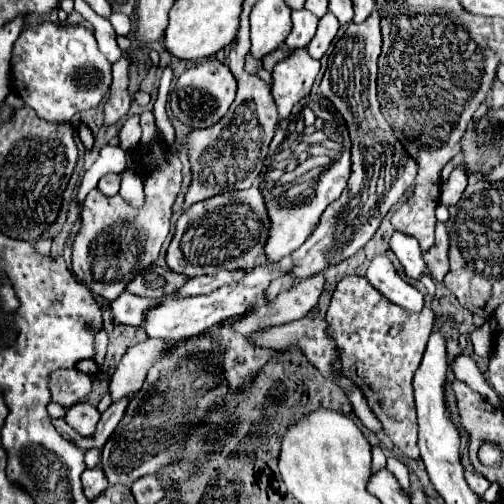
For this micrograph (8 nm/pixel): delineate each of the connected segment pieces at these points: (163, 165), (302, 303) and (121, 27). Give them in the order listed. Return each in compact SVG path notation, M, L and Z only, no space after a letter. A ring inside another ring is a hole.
M142 112L142 140L136 148L140 160L156 162L156 170L144 180L146 204L144 208L128 206L122 196L106 198L106 202L84 202L82 204L82 228L74 242L72 252L72 272L86 284L94 294L104 300L116 300L126 284L146 270L160 254L160 248L170 230L170 208L180 192L182 184L182 164L180 158L166 152L160 142L156 142L156 124L152 112Z
M322 274L296 282L296 288L276 296L276 300L272 300L272 304L268 304L268 302L260 304L250 314L232 322L232 328L244 336L250 336L264 328L282 326L282 324L294 322L298 318L304 318L316 306L318 298L322 294L322 286L324 286Z
M112 11L109 20L118 36L127 36L130 33L131 19L125 14Z

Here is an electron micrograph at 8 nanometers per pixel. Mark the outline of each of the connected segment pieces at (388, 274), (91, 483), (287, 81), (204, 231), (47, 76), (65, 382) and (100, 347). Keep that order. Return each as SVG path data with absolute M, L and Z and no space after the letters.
M376 256L370 262L366 278L390 302L394 302L402 308L408 308L408 310L422 310L424 308L424 296L414 286L410 286L408 282L404 282L398 276L396 268L392 266L392 262L386 256Z
M86 470L82 474L82 484L84 484L84 494L88 500L94 500L100 492L108 488L108 480L102 470Z
M294 50L292 56L280 60L272 70L270 92L276 100L280 118L288 118L294 104L310 94L314 78L320 70L320 62L314 60L308 50Z
M248 188L248 190L236 190L236 192L224 192L214 198L202 200L188 208L176 222L174 228L174 238L168 246L166 252L166 264L172 272L186 274L188 278L202 276L202 274L212 274L220 270L248 270L256 268L260 264L266 264L264 260L264 240L268 240L268 210L264 204L264 196L260 188Z
M52 22L38 24L20 34L12 48L12 84L14 92L24 98L24 104L36 110L36 114L50 122L68 122L74 114L94 108L106 96L112 84L112 66L98 50L94 34L80 26L56 26Z
M70 368L70 370L60 370L52 372L50 376L50 394L52 402L70 408L76 402L82 402L92 388L92 380L88 374Z
M104 328L98 330L98 334L96 334L96 338L94 338L94 346L96 346L94 362L100 366L102 360L104 360L104 356L106 356L106 348L108 348L108 334L106 334Z

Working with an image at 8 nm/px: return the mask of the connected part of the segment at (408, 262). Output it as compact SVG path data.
M394 232L392 240L390 240L390 246L392 246L394 254L398 256L400 264L404 266L408 278L420 280L424 274L428 274L424 258L422 258L422 250L420 250L416 238L400 234L400 232Z

